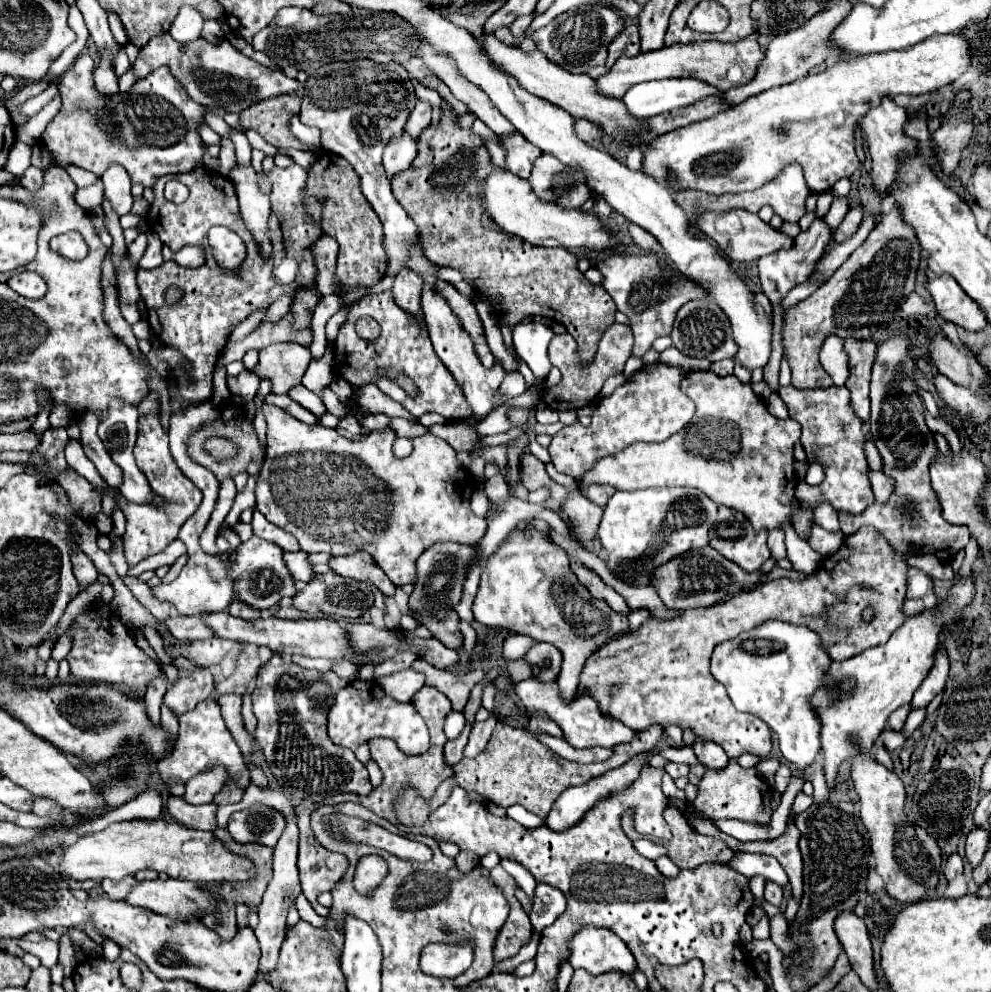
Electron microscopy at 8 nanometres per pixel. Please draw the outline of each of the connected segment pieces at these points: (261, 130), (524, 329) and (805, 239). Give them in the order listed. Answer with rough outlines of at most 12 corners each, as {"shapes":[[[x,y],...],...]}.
{"shapes":[[[294,92],[240,112],[240,126],[280,148],[304,150],[288,130],[300,112]],[[546,324],[514,326],[514,348],[538,380],[552,368]],[[814,218],[796,236],[794,250],[758,260],[762,292],[774,306],[780,330],[780,300],[804,282],[832,234]]]}

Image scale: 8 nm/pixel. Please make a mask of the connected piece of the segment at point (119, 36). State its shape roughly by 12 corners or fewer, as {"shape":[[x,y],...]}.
{"shape":[[108,12],[108,22],[116,42],[128,42],[126,30],[116,12]]}

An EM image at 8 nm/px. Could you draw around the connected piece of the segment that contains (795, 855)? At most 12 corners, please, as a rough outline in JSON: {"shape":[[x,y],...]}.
{"shape":[[794,816],[782,836],[742,842],[742,852],[774,856],[786,870],[796,902],[802,898],[802,856]]}

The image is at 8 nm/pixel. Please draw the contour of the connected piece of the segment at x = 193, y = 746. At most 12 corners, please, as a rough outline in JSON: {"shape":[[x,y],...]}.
{"shape":[[216,698],[182,714],[162,778],[190,780],[224,764],[228,780],[250,770]]}

